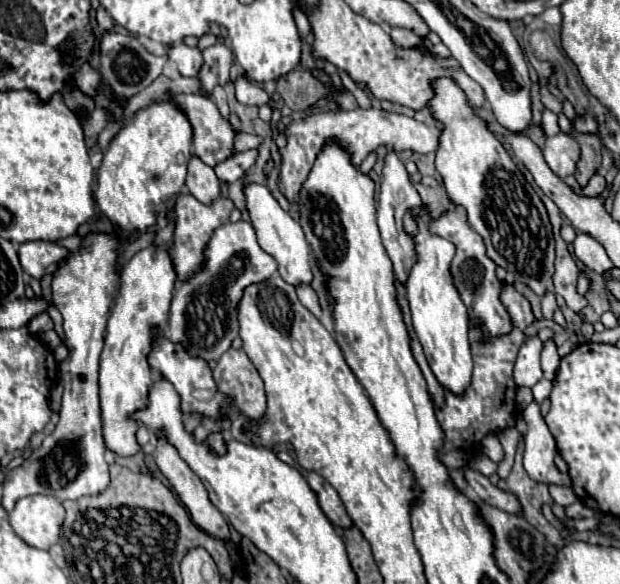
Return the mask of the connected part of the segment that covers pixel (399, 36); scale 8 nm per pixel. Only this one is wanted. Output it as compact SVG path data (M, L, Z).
M393 27L393 29L389 29L389 35L391 35L391 39L393 39L397 45L401 45L401 47L417 47L417 45L421 45L421 41L423 41L415 31L403 29L403 27Z

